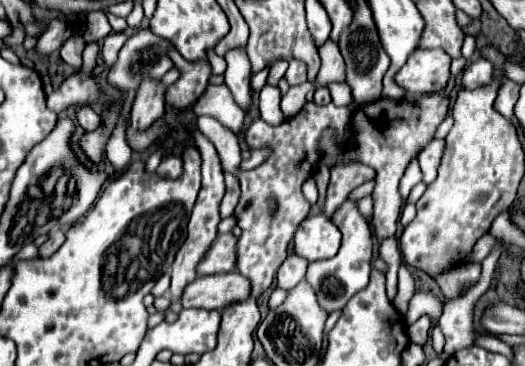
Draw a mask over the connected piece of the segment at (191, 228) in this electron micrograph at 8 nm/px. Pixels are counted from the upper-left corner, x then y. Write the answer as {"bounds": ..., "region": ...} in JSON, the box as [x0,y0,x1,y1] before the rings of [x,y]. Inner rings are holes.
{"bounds":[170,128,226,302],"region":[[[194,128],[194,140],[196,140],[196,146],[198,146],[200,156],[202,156],[202,190],[198,194],[198,200],[196,200],[196,206],[194,206],[194,212],[192,212],[192,218],[190,218],[190,224],[188,224],[188,238],[182,244],[182,248],[178,250],[176,260],[172,264],[172,284],[170,284],[172,302],[180,302],[182,290],[186,290],[186,286],[190,282],[194,282],[194,278],[198,278],[196,266],[198,266],[198,262],[202,262],[206,250],[210,250],[214,238],[218,236],[218,224],[222,220],[220,218],[220,202],[222,202],[224,192],[226,192],[220,158],[216,154],[214,144],[206,136],[202,136],[196,128]]]}

